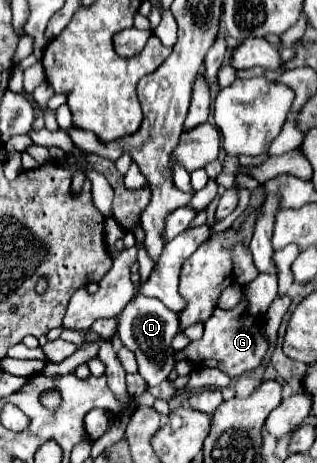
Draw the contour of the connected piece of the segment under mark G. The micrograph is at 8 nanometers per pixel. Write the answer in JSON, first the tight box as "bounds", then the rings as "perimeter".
{"bounds":[175,288,269,378],"perimeter":[[[243,288],[241,302],[231,310],[215,308],[211,318],[205,322],[203,338],[197,340],[197,342],[191,342],[185,350],[177,352],[175,360],[177,362],[187,360],[187,362],[209,366],[209,368],[219,368],[227,376],[235,378],[235,376],[239,376],[243,372],[255,370],[263,362],[267,350],[269,350],[269,340],[263,334],[259,318],[249,314],[249,304],[247,304],[247,296],[245,296],[245,288]]]}

